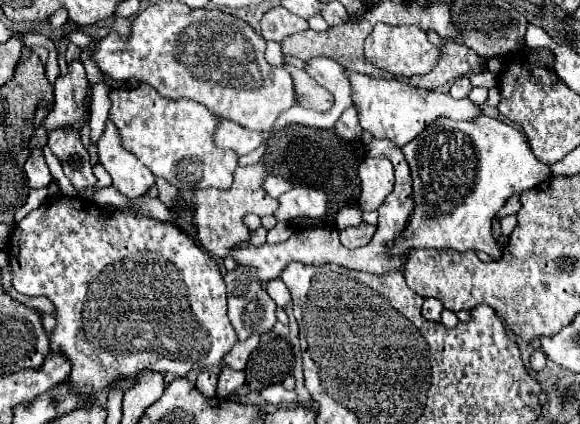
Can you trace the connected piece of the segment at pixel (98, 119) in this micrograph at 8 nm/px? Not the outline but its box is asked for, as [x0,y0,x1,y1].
[81,44,111,146]

